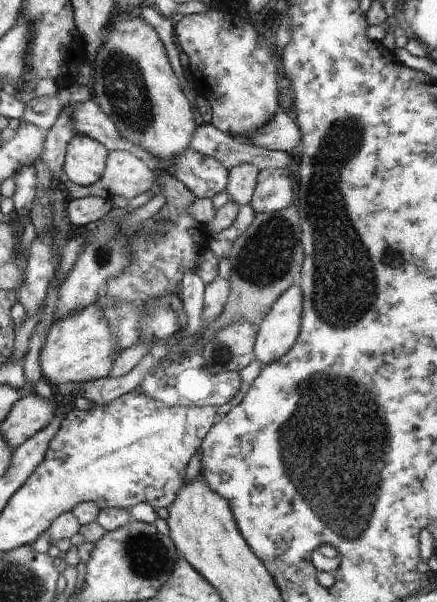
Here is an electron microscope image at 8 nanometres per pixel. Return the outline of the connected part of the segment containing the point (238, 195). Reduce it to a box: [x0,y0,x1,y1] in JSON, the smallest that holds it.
[226,163,259,207]

